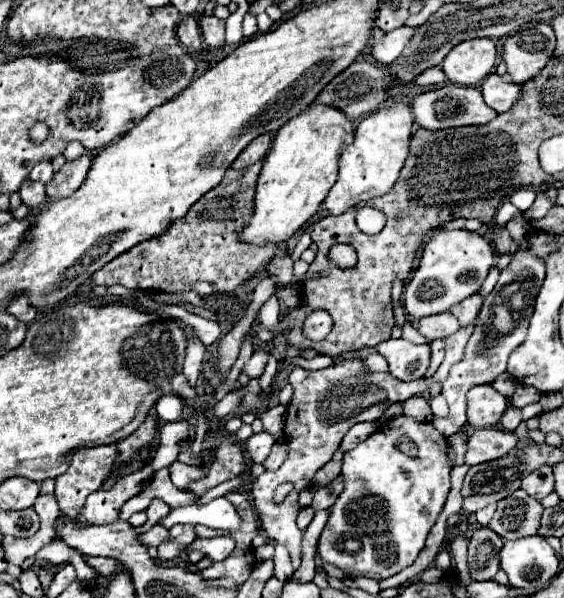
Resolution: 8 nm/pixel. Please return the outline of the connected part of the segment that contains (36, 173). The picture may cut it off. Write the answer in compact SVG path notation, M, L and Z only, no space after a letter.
M43 161L43 163L35 165L31 175L29 175L31 181L41 181L43 185L47 185L47 181L51 181L51 177L53 177L53 169L51 169L49 161Z

